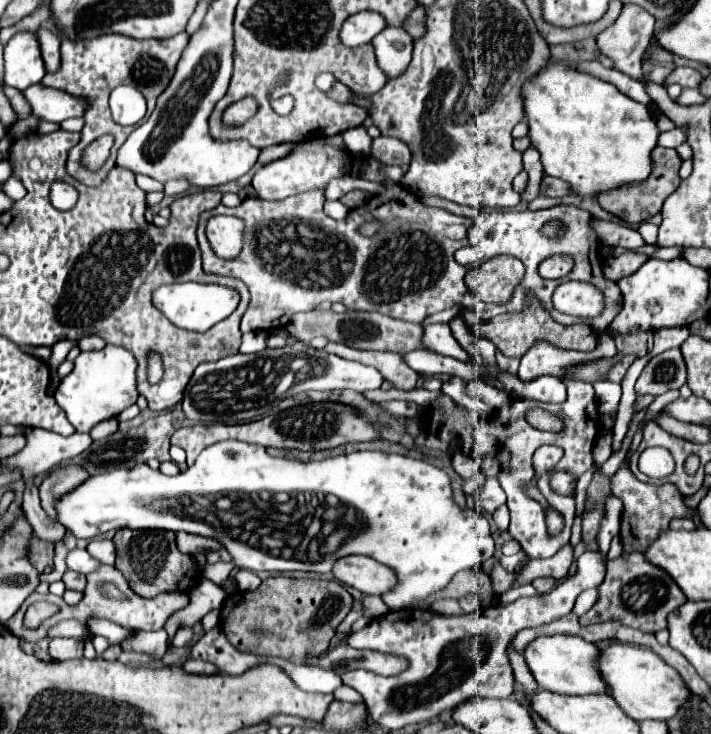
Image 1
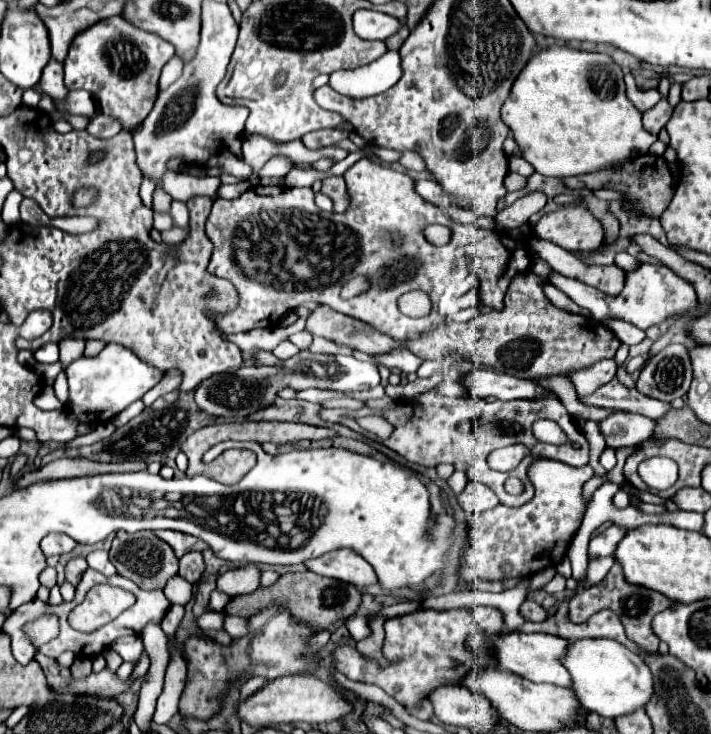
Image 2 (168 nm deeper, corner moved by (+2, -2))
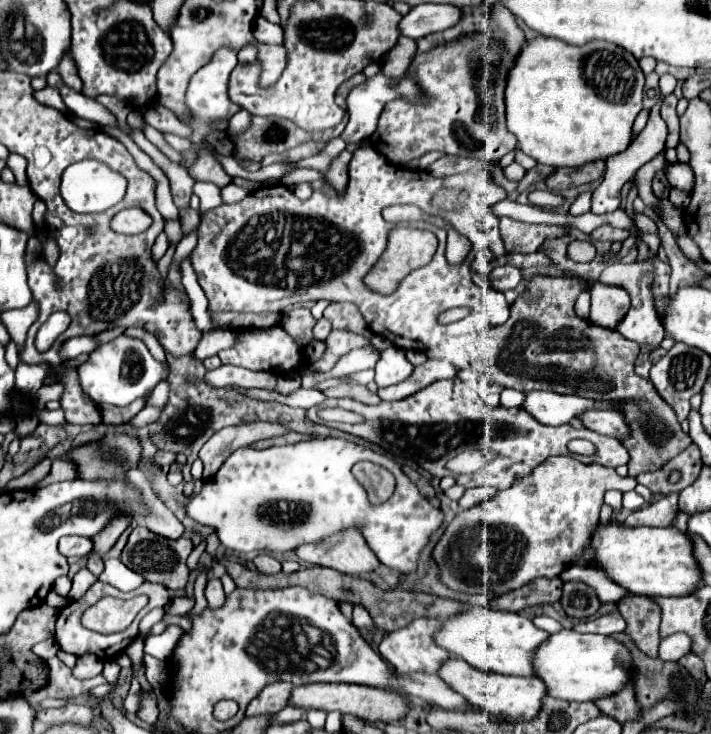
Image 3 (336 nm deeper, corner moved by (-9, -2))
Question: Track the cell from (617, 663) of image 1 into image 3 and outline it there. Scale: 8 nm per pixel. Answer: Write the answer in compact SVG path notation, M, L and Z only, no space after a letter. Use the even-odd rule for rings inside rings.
M560 629L532 653L536 677L548 685L548 695L564 701L594 701L618 693L630 679L630 669L622 665L622 645L606 635L582 635L574 629Z

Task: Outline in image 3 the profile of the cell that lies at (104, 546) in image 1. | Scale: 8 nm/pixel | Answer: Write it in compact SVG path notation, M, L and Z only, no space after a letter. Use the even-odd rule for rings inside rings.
M104 559L104 565L104 573L98 579L118 587L120 591L134 591L144 583L144 577L124 567L120 559Z

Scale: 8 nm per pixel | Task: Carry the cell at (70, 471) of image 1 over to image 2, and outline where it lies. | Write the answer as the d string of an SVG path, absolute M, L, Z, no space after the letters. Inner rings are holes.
M55 459L47 465L43 465L37 471L25 473L23 477L16 479L14 484L17 489L25 488L37 481L47 479L73 479L73 477L85 477L85 475L97 475L97 473L113 473L113 471L137 471L145 469L148 464L141 460L126 460L119 465L115 463L95 463L89 459Z

